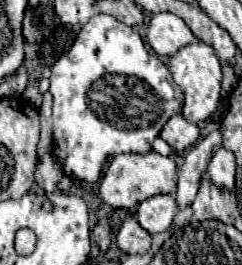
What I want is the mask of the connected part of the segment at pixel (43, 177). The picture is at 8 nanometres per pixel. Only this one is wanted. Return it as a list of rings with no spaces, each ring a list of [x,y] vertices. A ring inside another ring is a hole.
[[[44,154],[38,168],[36,168],[36,184],[44,190],[44,192],[54,192],[58,182],[62,180],[62,168],[58,164],[58,160],[52,154]]]

